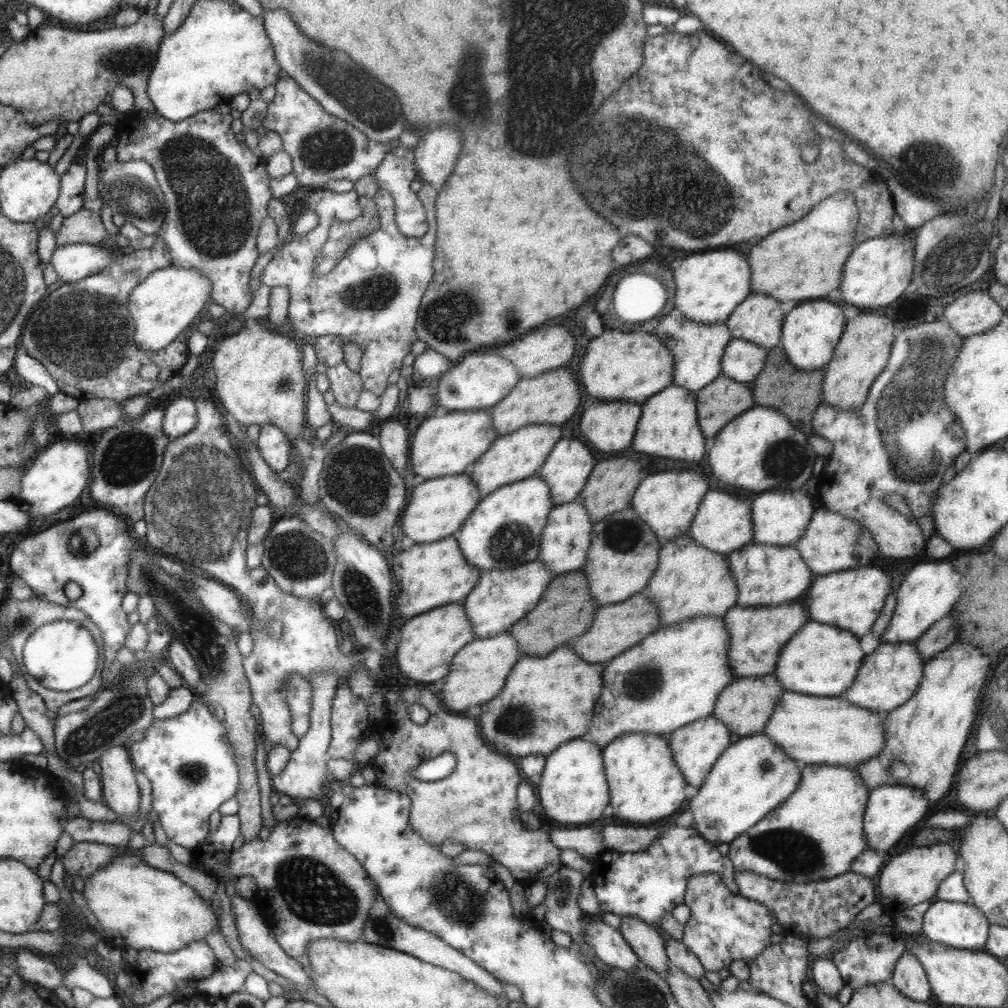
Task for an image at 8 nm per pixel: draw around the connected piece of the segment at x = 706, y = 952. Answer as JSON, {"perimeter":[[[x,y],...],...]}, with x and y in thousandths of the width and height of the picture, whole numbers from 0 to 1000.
{"perimeter":[[[698,866],[685,870],[681,882],[679,896],[685,900],[686,910],[679,920],[679,929],[676,933],[693,950],[693,954],[700,963],[713,964],[717,960],[723,960],[726,954],[731,952],[744,955],[755,946],[760,938],[764,938],[764,928],[767,926],[767,906],[762,899],[754,897],[736,889],[724,885],[720,876],[716,874],[714,866]]]}

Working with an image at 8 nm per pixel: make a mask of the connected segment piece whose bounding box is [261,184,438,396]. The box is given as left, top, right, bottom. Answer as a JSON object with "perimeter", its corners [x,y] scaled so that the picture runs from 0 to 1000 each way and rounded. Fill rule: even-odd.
{"perimeter":[[[421,183],[414,193],[424,210],[425,227],[422,233],[404,235],[397,230],[392,219],[393,202],[391,202],[391,196],[387,194],[387,190],[377,186],[370,194],[377,215],[375,227],[371,228],[370,231],[357,235],[351,243],[347,244],[347,249],[338,256],[325,272],[315,274],[313,268],[312,268],[312,259],[314,258],[319,243],[325,237],[327,226],[331,220],[348,219],[359,214],[359,205],[354,198],[355,192],[351,188],[337,191],[325,187],[312,187],[306,194],[306,207],[312,208],[315,213],[314,224],[305,232],[290,235],[290,238],[283,241],[272,252],[259,273],[260,283],[269,286],[282,284],[287,287],[287,317],[299,332],[309,336],[323,332],[335,332],[360,345],[362,359],[356,367],[357,375],[361,379],[361,386],[369,388],[375,393],[381,391],[381,387],[385,385],[387,369],[389,367],[400,367],[400,355],[407,350],[409,341],[415,337],[415,333],[411,329],[413,315],[415,315],[415,306],[417,306],[421,288],[425,286],[425,282],[429,278],[429,258],[431,258],[431,238],[433,238],[433,212],[431,212],[431,206],[435,189],[433,187],[429,187],[427,183]]]}

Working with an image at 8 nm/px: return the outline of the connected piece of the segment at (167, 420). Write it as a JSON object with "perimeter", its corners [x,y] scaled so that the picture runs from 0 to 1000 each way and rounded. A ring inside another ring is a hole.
{"perimeter":[[[175,395],[175,397],[165,399],[165,403],[162,404],[164,409],[161,425],[170,436],[187,431],[194,423],[195,405],[193,396]]]}

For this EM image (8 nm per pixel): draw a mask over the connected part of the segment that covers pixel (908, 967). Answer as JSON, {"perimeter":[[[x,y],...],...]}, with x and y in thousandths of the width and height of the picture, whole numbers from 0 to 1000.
{"perimeter":[[[897,944],[893,948],[883,973],[898,990],[903,990],[903,993],[919,995],[925,988],[918,960],[903,944]]]}

